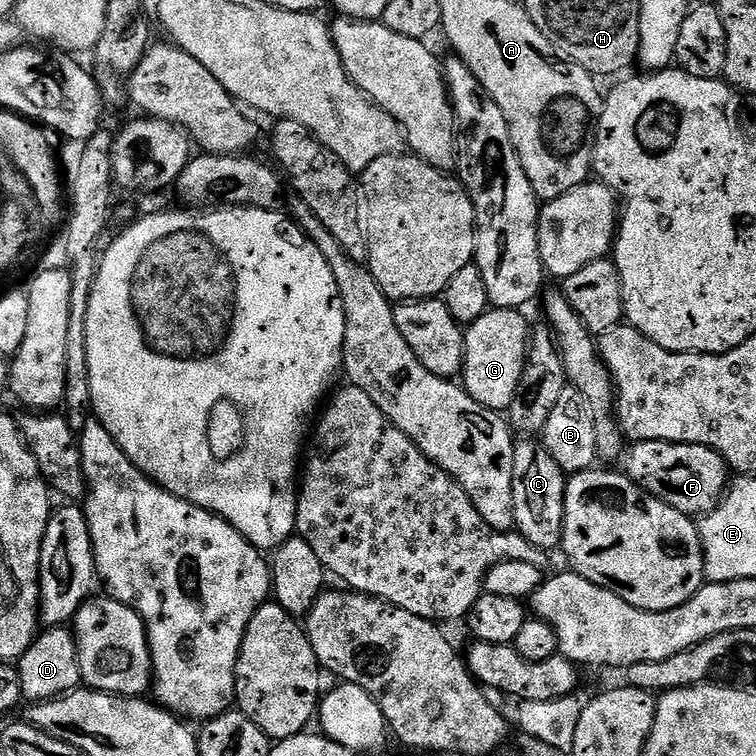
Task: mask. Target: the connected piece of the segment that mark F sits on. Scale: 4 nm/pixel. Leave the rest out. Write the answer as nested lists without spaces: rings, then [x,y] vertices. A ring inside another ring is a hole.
[[[637,440],[623,453],[622,468],[639,488],[693,518],[713,512],[730,483],[728,463],[714,450],[697,444]]]

